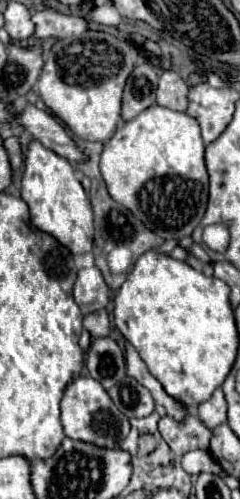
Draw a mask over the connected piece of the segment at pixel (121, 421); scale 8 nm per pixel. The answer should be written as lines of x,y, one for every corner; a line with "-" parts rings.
79,376
65,388
61,400
61,424
65,436
69,436
71,440
95,444
99,448
119,448
131,430
129,418
123,416
119,408
115,408
105,388
97,380
91,380
91,376

